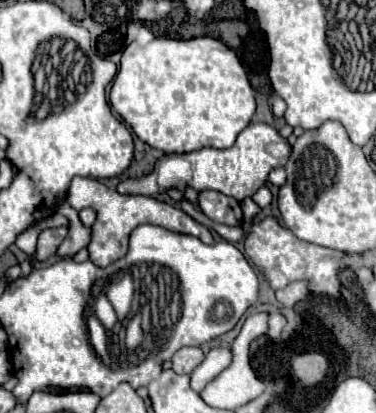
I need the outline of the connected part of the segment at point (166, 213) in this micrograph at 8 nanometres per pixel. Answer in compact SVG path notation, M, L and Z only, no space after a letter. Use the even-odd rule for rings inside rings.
M75 177L69 193L67 193L67 203L71 207L93 207L97 211L97 221L93 225L93 237L89 243L89 257L95 265L99 267L107 267L113 261L125 257L127 253L127 243L129 243L129 235L135 227L143 225L143 223L151 223L151 225L159 225L171 231L181 231L181 233L189 233L199 237L203 243L213 243L213 235L211 231L197 223L193 217L189 217L185 211L157 201L155 197L143 197L143 195L121 195L117 191L111 191L109 187L105 187L101 181L97 179L89 179L89 177Z

